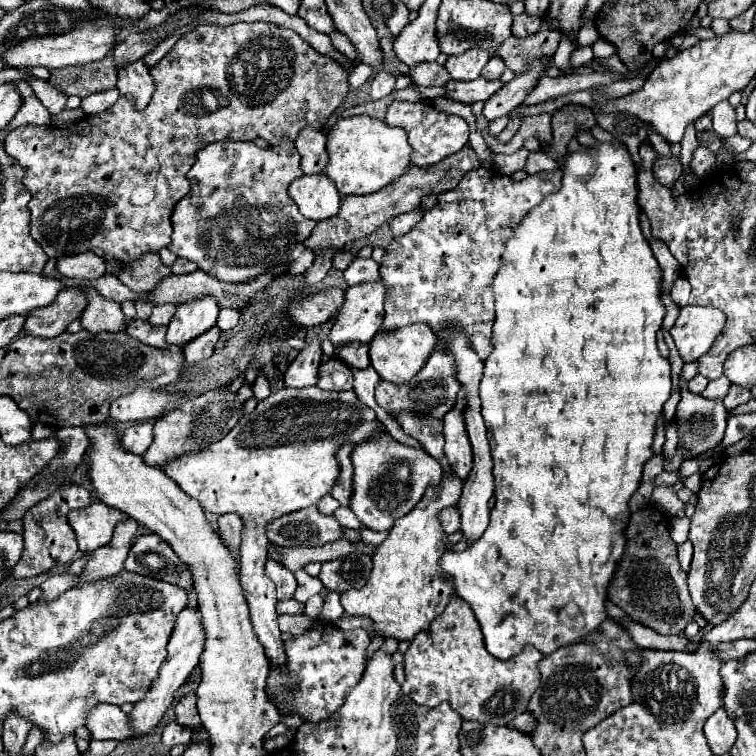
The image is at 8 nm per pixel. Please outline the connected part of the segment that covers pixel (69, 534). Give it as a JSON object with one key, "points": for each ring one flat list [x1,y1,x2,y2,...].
{"points":[[66,483,66,485,60,485,48,499,30,507,22,519,22,523,24,523,24,553,22,553,20,561,16,563,16,567,12,569,12,577,18,577,18,579,34,577,34,575,50,571,56,565,70,563,78,551,78,543,76,543,74,531,70,527,66,515,70,509,82,509,94,501,96,501,94,495,86,487,76,485,76,483]]}

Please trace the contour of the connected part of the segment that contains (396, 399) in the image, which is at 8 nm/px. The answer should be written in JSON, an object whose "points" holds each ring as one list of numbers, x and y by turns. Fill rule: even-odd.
{"points":[[434,351,428,357,428,363,424,363,424,367,410,379,410,383,404,385,394,385,388,381,380,381,376,385,376,403,386,409,388,413,396,413,396,411,404,411,404,409,414,409,414,411,422,411,428,413,436,419,444,419,444,415,456,405,456,397,458,397,460,385,456,381,456,371,454,371,454,361,452,357]]}

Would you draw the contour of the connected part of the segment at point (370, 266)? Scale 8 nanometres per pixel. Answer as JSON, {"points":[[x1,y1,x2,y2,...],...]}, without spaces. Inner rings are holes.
{"points":[[354,257,354,261,344,271,344,279,348,285,360,285,360,283,374,283,380,279,380,265,374,259,362,259]]}

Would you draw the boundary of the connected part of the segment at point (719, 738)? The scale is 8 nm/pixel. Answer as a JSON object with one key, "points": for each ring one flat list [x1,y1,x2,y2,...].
{"points":[[718,709,708,717,708,723,704,725,704,735,714,755,724,755,730,751,736,741,736,729,724,709]]}

